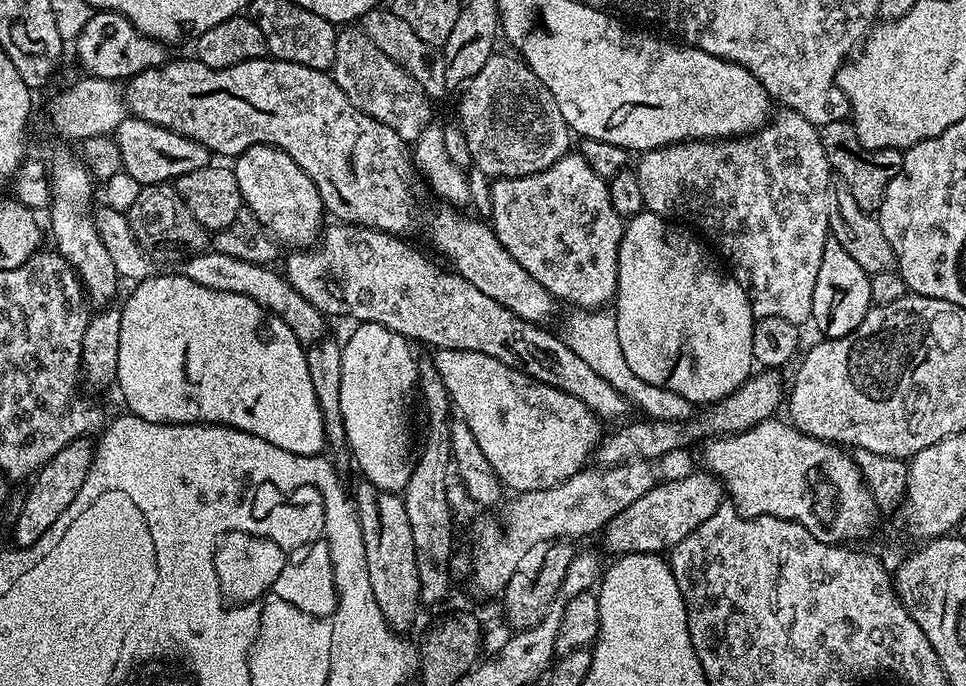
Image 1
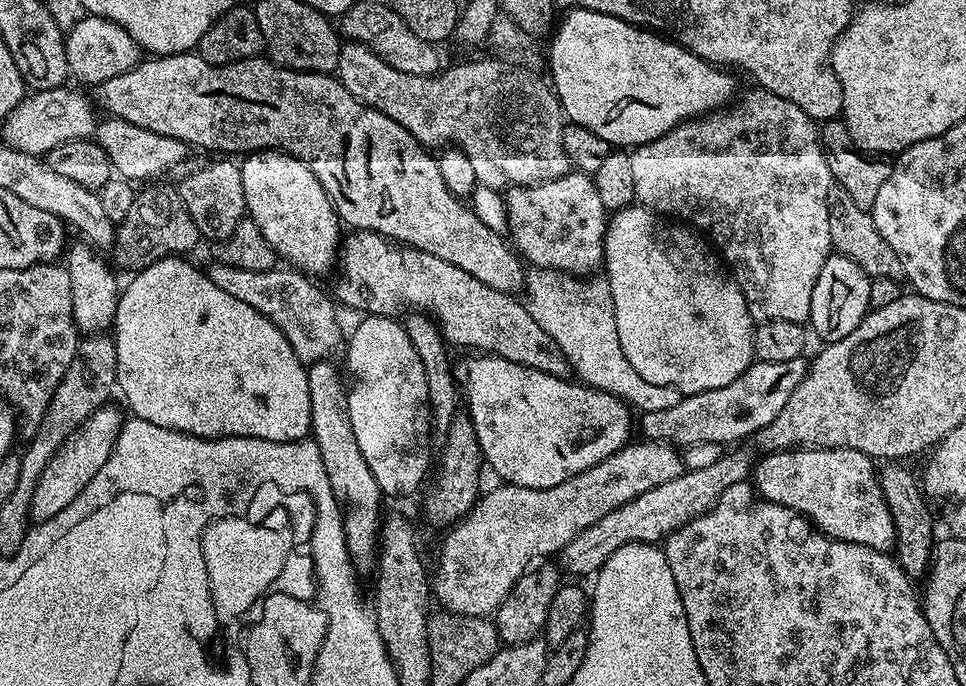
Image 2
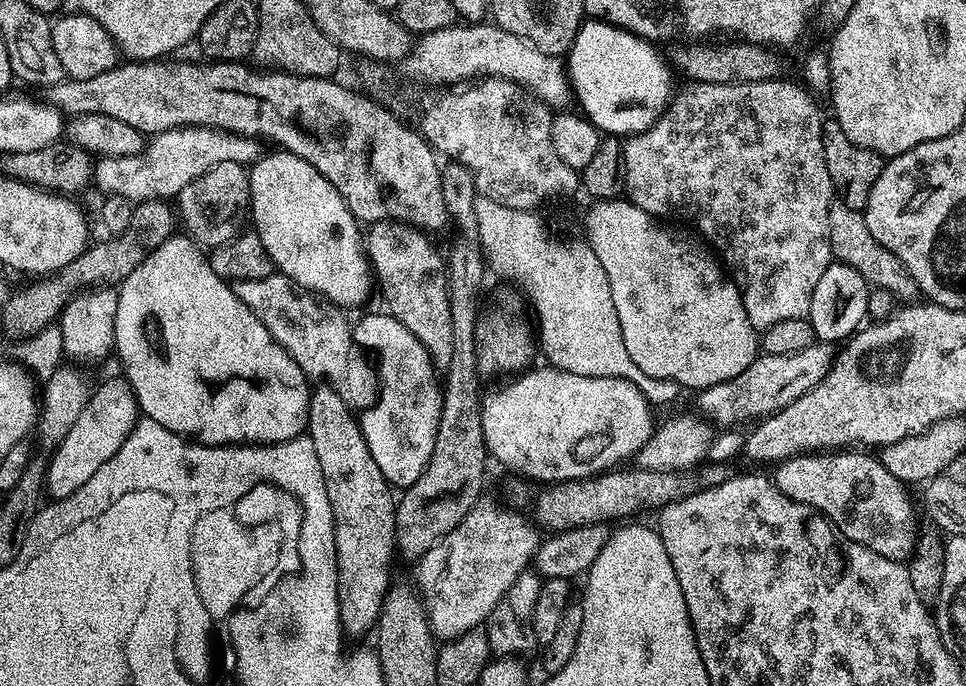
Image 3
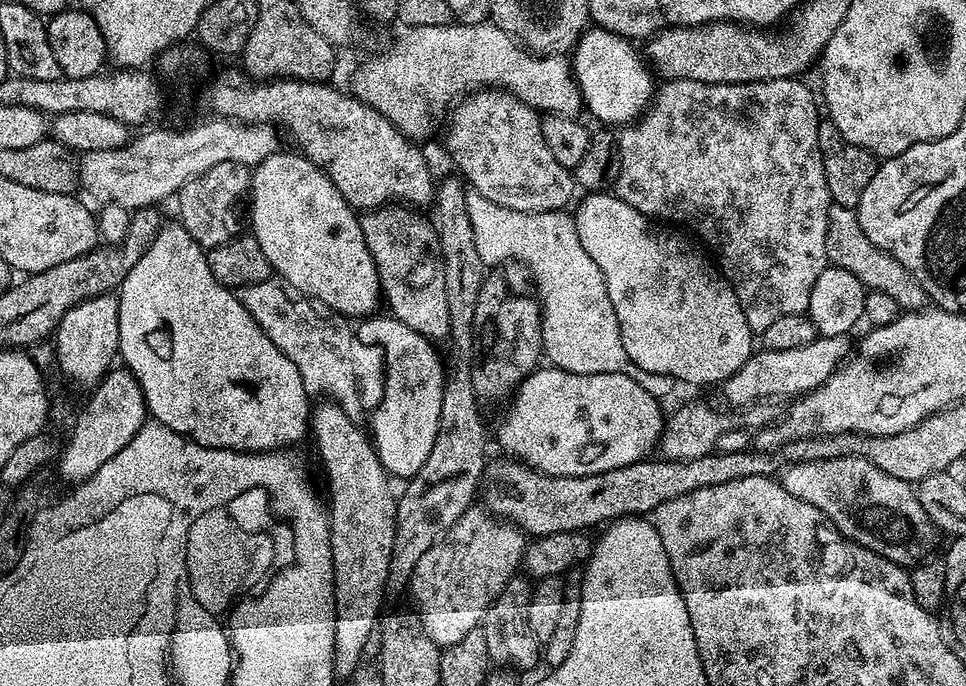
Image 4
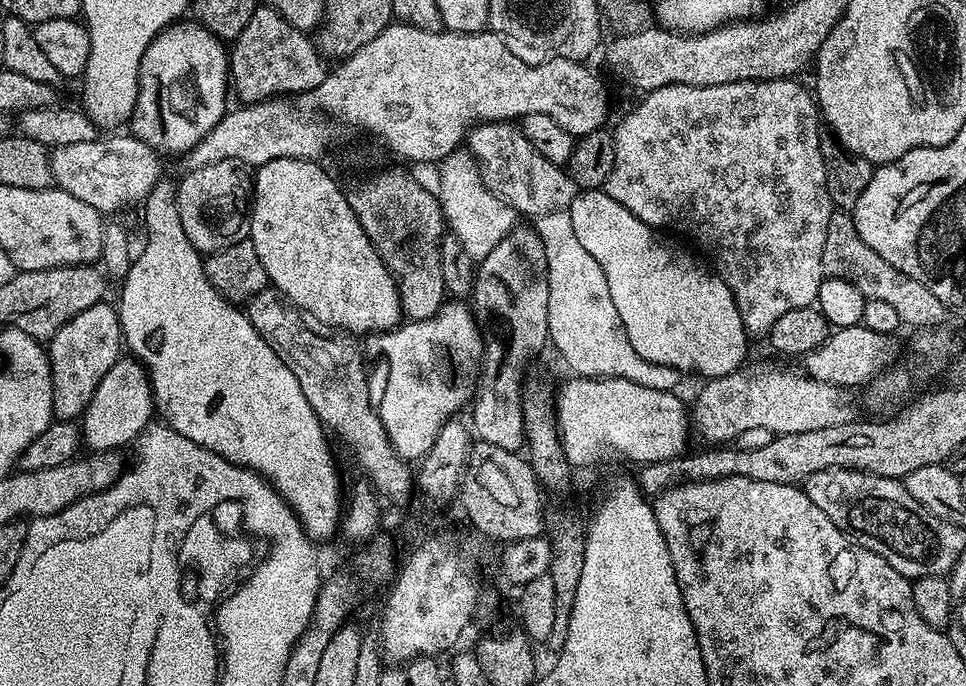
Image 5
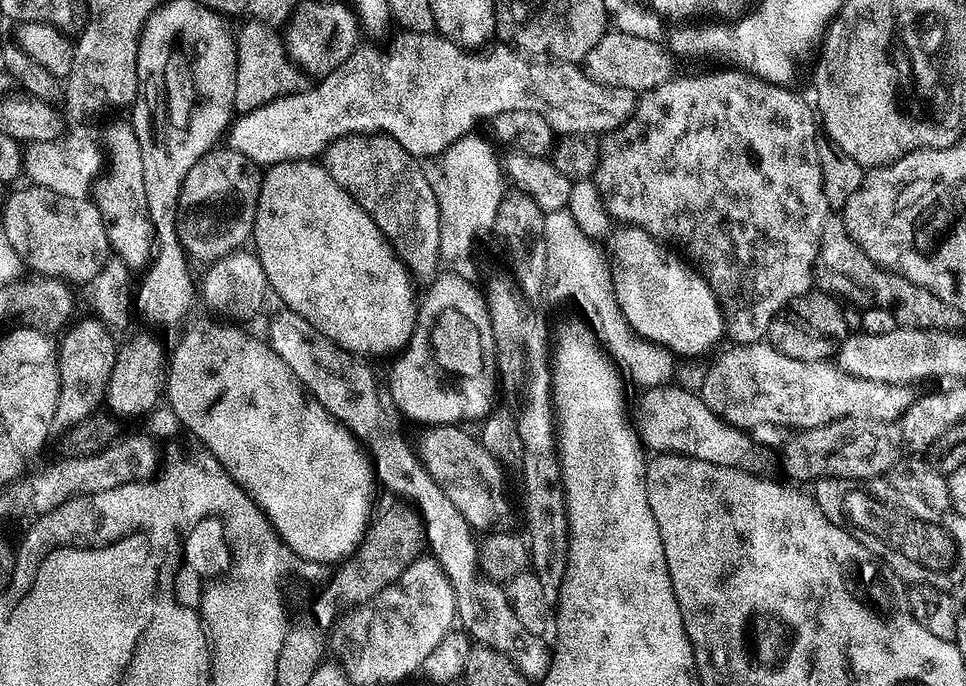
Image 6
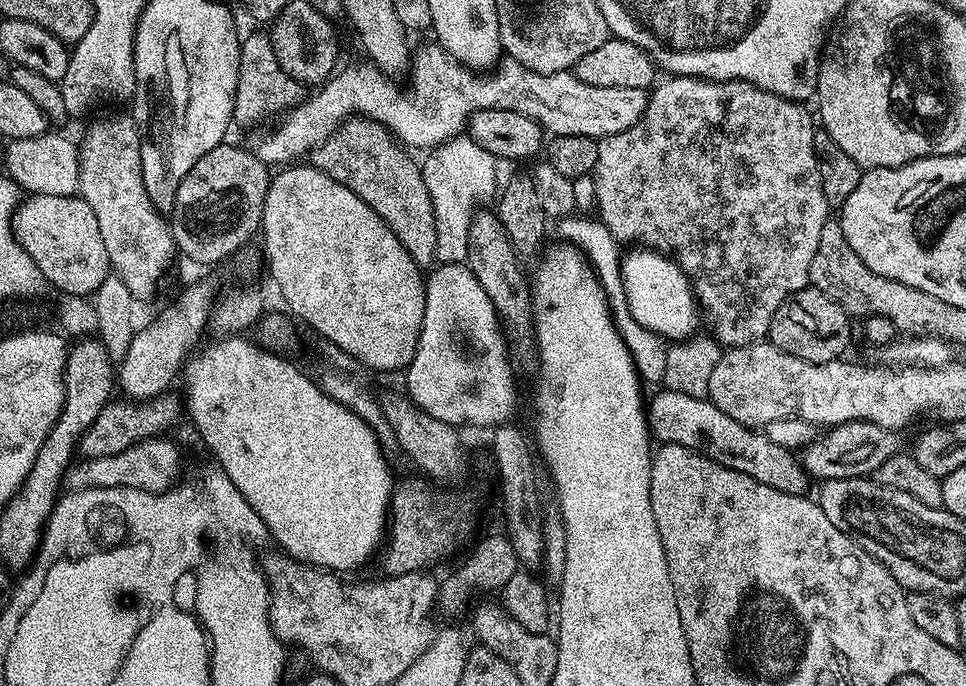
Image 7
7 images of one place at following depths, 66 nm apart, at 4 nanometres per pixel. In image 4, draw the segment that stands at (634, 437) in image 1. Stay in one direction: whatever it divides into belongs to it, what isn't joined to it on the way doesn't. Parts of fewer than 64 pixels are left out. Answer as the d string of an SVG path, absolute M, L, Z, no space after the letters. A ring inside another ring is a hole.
M817 335L816 340L814 342L810 342L806 346L798 346L794 350L774 350L773 348L764 348L758 351L755 351L751 358L749 358L742 366L741 370L735 372L734 375L729 378L729 380L725 380L722 385L722 391L724 391L724 400L728 404L733 404L736 408L744 408L747 404L756 404L759 400L772 400L775 396L796 396L792 398L800 398L805 394L812 392L818 386L822 386L826 381L828 381L831 376L836 373L837 368L840 367L841 364L844 363L845 360L848 359L850 353L853 351L854 344L848 336L821 336Z

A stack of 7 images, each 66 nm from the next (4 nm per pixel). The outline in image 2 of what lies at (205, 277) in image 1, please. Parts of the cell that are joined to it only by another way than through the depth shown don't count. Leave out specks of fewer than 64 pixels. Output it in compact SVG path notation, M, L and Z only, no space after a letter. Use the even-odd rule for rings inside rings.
M215 262L209 265L206 271L210 282L214 282L218 290L226 290L226 294L234 294L234 298L242 298L242 302L254 306L254 310L270 318L270 322L274 322L274 326L282 330L286 342L290 342L294 354L304 361L305 365L327 360L339 344L341 347L340 324L336 321L337 305L330 296L328 298L316 285L311 284L308 281L311 279L305 273L288 266L277 266L259 272L238 270Z

